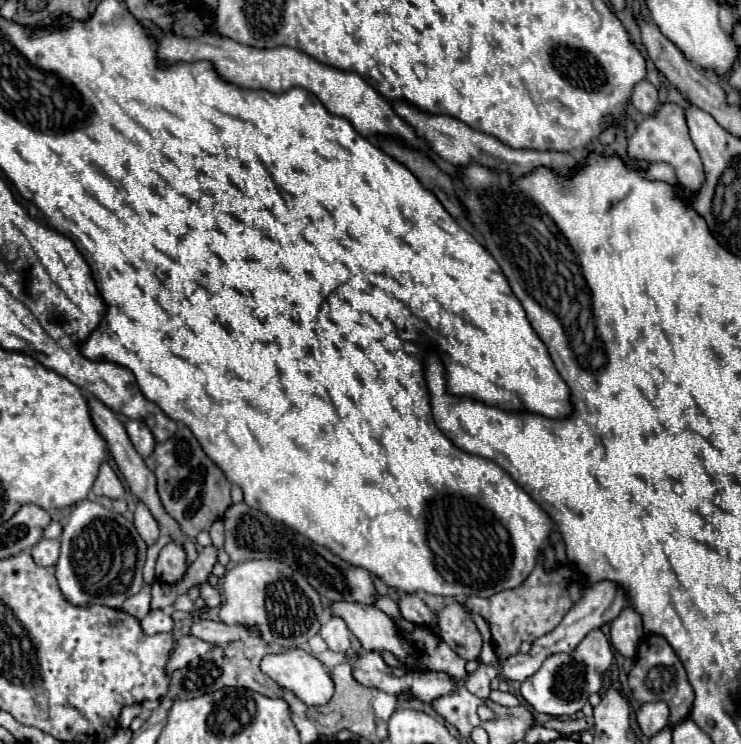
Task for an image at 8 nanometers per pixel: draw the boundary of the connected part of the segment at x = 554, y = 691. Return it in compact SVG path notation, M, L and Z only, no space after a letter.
M602 629L590 631L570 653L558 653L546 659L542 667L528 677L522 687L520 695L534 707L538 713L548 713L554 717L560 715L574 715L582 711L582 707L588 703L588 697L592 693L600 693L604 687L604 673L612 665L612 647L602 633Z

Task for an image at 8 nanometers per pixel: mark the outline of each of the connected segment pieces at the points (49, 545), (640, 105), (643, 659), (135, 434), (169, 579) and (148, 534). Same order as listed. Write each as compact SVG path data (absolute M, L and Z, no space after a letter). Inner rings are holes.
M40 539L34 547L32 547L32 559L38 565L56 565L60 557L60 541L56 539Z
M642 81L634 87L632 93L632 105L642 111L644 115L656 115L656 111L660 109L660 101L658 101L658 89L650 83L650 81Z
M644 635L636 653L634 667L628 675L628 687L632 689L632 695L640 703L654 703L654 701L666 701L670 707L670 723L678 725L684 721L692 709L694 691L686 679L686 671L676 657L670 643L660 635Z
M130 419L126 423L126 433L134 445L134 449L146 459L152 451L154 451L154 445L152 445L152 431L138 419Z
M168 543L160 549L156 561L156 579L162 583L178 583L186 573L186 553L180 545Z
M138 503L136 511L134 511L134 525L136 525L140 537L146 541L148 547L152 547L158 541L158 535L160 535L158 521L150 515L150 511L144 503Z

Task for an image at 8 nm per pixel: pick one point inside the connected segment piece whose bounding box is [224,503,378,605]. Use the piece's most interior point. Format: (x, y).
(249, 535)

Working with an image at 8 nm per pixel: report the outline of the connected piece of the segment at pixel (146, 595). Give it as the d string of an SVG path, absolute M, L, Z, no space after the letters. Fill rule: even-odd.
M144 587L140 593L128 597L122 605L122 609L130 615L134 615L136 619L144 619L146 613L150 611L150 587Z

